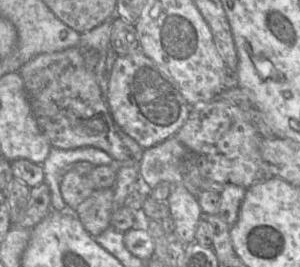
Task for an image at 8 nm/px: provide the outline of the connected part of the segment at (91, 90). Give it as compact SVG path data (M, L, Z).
M80 46L37 55L17 73L24 82L36 122L52 148L75 149L91 146L105 151L121 162L133 159L119 137L94 73L85 66Z

